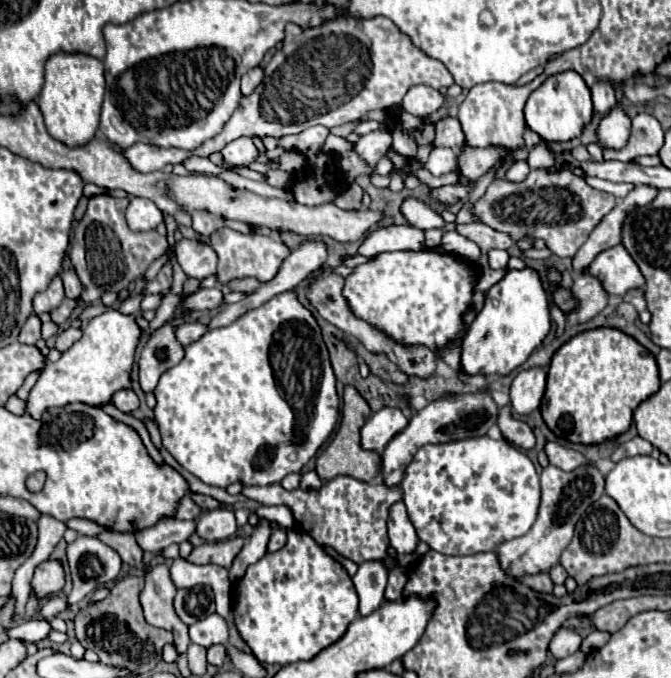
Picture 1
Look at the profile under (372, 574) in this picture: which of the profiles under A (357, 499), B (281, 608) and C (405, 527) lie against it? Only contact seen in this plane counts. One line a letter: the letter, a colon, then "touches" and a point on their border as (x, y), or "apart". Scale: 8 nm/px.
A: touches (375, 560)
B: touches (356, 594)
C: apart

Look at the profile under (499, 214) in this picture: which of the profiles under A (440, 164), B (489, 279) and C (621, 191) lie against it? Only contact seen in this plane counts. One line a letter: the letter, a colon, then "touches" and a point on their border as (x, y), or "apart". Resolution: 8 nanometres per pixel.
A: apart
B: apart
C: touches (600, 190)

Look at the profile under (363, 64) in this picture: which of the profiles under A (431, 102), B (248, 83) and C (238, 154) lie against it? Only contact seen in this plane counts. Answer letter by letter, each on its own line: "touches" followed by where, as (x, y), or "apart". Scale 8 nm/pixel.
A: touches (416, 85)
B: touches (256, 85)
C: touches (236, 138)

